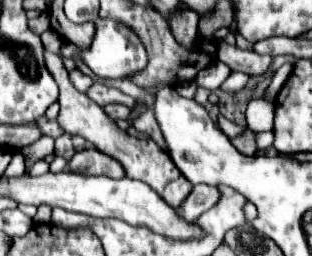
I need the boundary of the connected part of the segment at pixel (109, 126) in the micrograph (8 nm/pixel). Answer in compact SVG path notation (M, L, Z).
M45 50L45 64L47 64L47 70L51 72L51 76L55 78L57 86L59 86L59 104L61 104L61 112L59 112L59 118L57 118L59 126L69 134L83 136L85 140L93 142L97 146L97 150L119 160L129 178L149 184L169 206L177 208L185 200L185 196L191 192L191 184L189 184L189 180L185 180L185 176L181 176L181 172L177 170L173 160L153 140L133 138L125 130L117 128L117 124L113 120L109 120L109 116L105 116L105 110L101 106L93 104L93 100L89 100L87 94L79 92L71 84L69 72L65 70L59 54Z

